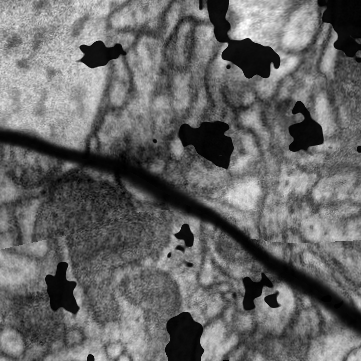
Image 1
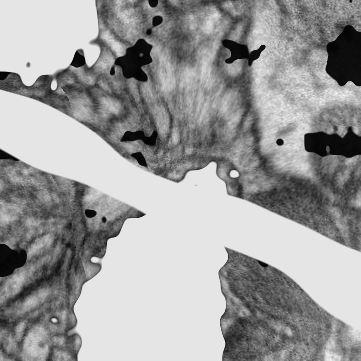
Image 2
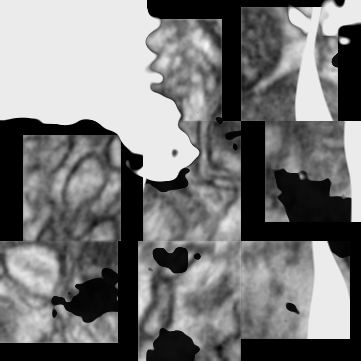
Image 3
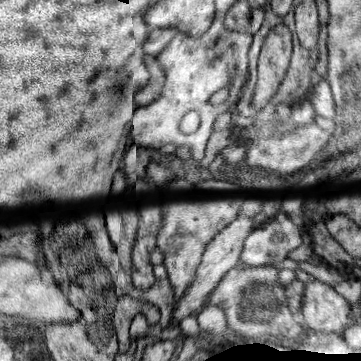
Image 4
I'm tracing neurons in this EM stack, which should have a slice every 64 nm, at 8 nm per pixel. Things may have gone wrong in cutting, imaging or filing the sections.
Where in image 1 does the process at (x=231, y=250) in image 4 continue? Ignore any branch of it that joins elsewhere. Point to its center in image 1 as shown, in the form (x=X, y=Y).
(x=215, y=342)

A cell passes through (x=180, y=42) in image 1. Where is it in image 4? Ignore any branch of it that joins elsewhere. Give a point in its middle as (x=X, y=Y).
(x=239, y=18)

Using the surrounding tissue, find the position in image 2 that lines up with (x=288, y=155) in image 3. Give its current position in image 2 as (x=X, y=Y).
(x=332, y=351)

